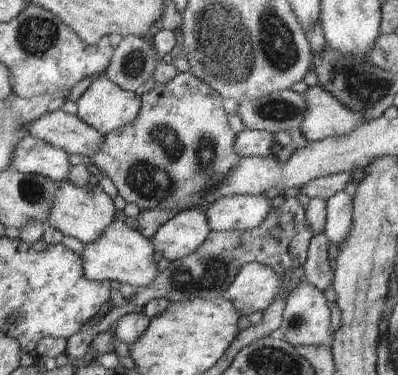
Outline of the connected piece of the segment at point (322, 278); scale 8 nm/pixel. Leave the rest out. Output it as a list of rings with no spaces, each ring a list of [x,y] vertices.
[[[323,233],[313,235],[308,246],[307,260],[299,271],[302,277],[321,292],[332,287],[334,272],[329,265],[329,248],[330,243]]]

